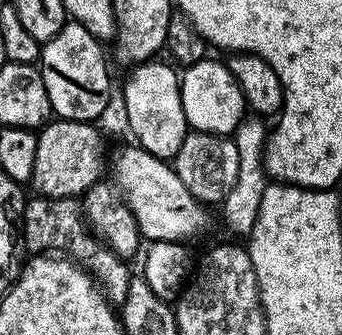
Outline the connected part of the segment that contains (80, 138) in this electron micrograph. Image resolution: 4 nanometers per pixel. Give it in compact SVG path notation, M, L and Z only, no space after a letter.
M50 119L37 132L35 146L35 170L31 181L32 191L47 198L80 197L90 186L98 183L106 175L107 164L101 159L105 156L105 144L101 141L98 125L84 120Z

